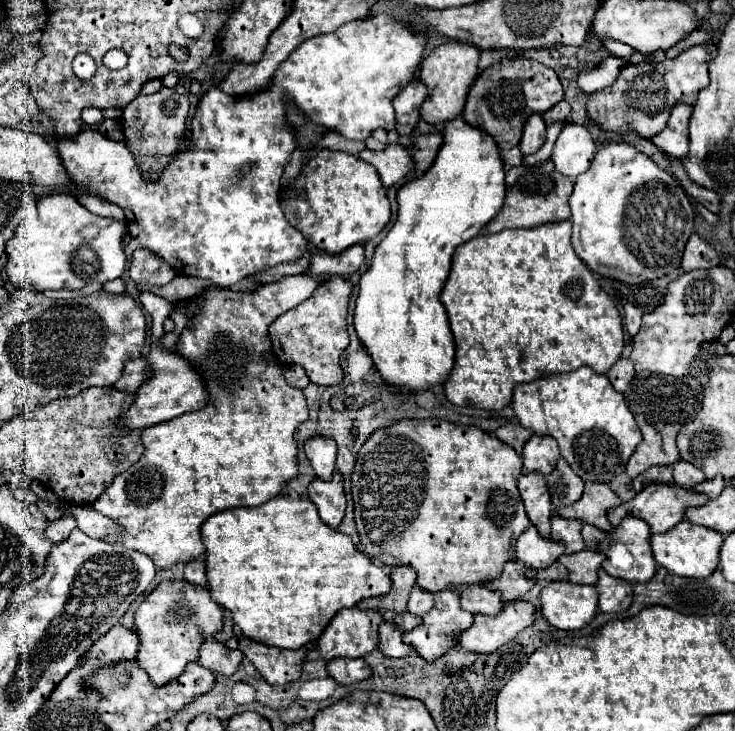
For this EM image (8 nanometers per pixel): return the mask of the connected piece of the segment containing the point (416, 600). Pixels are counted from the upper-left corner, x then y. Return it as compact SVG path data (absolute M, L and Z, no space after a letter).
M417 586L413 588L413 594L409 598L409 612L413 616L425 616L431 608L433 608L435 600L431 594L425 594L425 590L417 590Z

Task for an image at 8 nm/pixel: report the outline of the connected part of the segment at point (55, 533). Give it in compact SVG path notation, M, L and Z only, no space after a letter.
M67 514L67 516L63 516L60 520L48 523L47 528L45 528L45 534L49 534L49 540L61 542L61 540L65 540L67 534L69 534L71 530L75 530L75 528L77 528L75 518L73 518L71 514Z

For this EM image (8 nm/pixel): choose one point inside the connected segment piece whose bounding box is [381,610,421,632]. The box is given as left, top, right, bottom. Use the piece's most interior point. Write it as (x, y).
(405, 622)

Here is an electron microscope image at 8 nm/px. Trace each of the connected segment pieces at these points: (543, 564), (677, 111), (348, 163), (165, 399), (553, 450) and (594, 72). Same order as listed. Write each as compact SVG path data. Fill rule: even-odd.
M529 526L517 540L517 562L531 568L549 568L563 552L565 544L541 538L535 526Z
M677 104L671 110L667 126L651 138L651 142L669 158L683 158L685 150L689 150L689 118L691 118L691 106L689 104Z
M319 150L301 170L299 178L291 186L291 192L283 196L283 212L287 214L287 220L321 252L339 254L347 250L353 244L367 242L375 238L389 222L391 210L389 200L385 196L385 188L379 180L379 174L373 166L369 166L365 160L353 154L345 152L331 152L331 150Z
M141 292L139 294L139 302L151 312L153 316L153 326L151 326L151 334L153 334L153 342L151 342L151 352L149 352L149 364L153 370L153 376L141 384L141 388L137 390L137 398L133 402L133 406L129 408L129 412L123 414L121 422L129 428L147 428L147 426L155 426L167 420L173 420L185 412L193 412L193 410L201 410L209 404L209 394L205 388L203 378L199 376L197 368L181 358L181 354L167 350L161 346L161 338L165 336L163 332L163 323L170 316L173 304L151 294L151 292Z
M531 436L523 448L523 474L541 472L549 476L561 458L555 438L549 436Z
M607 58L601 64L597 64L595 68L583 70L577 78L577 84L579 84L581 92L593 94L597 90L603 90L603 88L611 86L617 80L623 66L625 66L623 58Z

